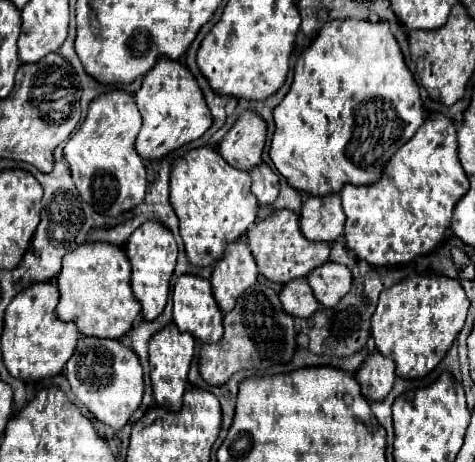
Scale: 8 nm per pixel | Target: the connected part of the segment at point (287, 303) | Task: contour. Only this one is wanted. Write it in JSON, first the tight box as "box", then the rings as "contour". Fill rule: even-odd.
{"box":[280,279,318,317],"contour":[[[292,279],[280,291],[284,311],[294,317],[310,317],[318,309],[318,301],[306,279]]]}

